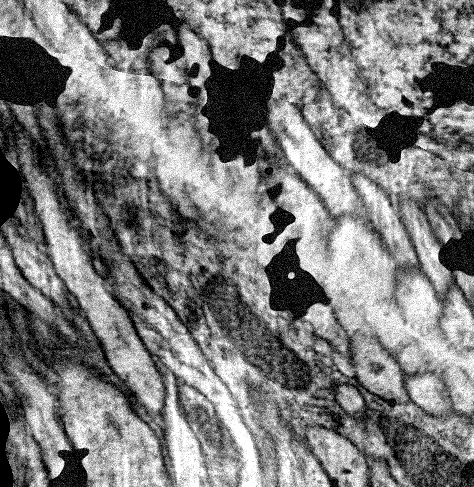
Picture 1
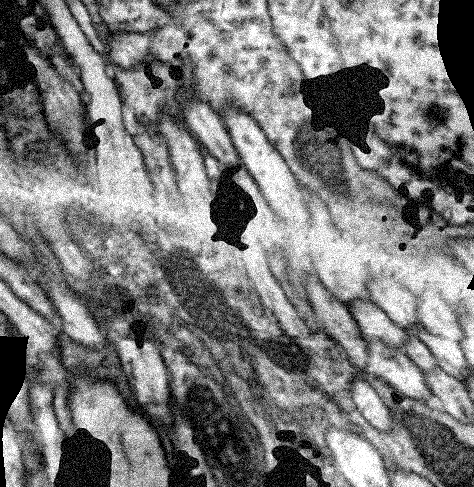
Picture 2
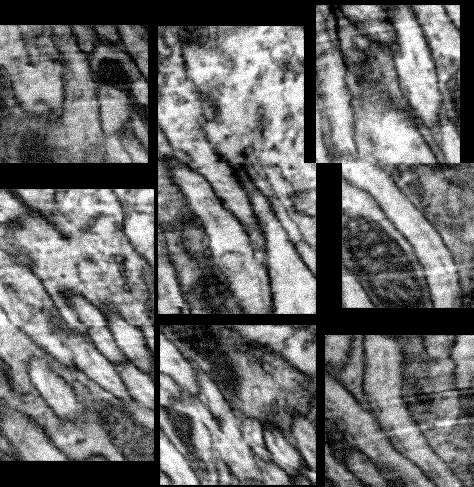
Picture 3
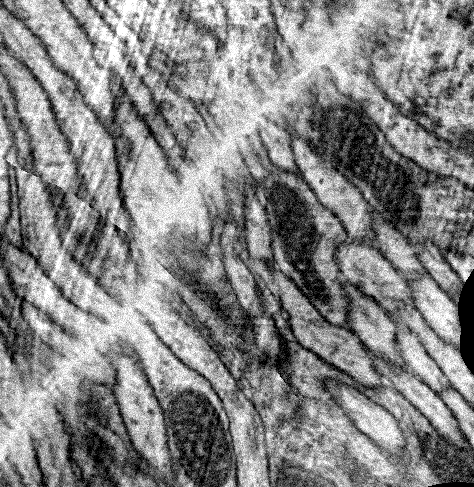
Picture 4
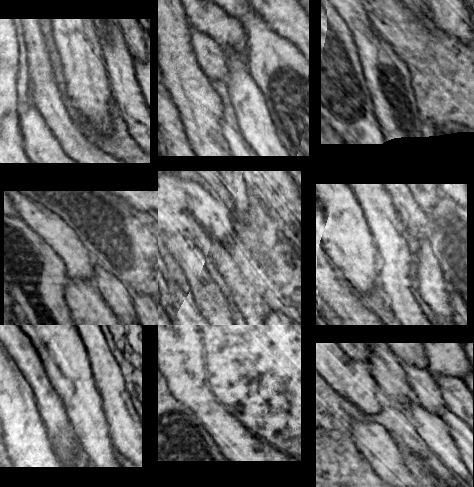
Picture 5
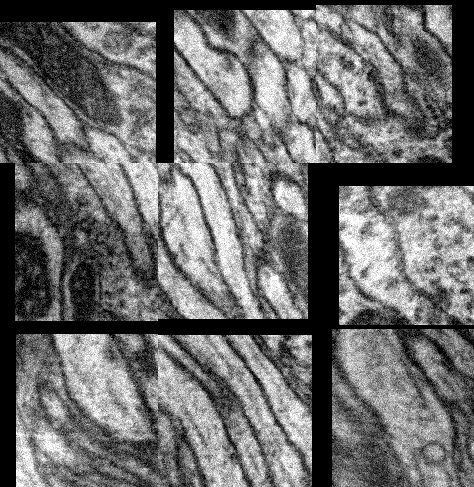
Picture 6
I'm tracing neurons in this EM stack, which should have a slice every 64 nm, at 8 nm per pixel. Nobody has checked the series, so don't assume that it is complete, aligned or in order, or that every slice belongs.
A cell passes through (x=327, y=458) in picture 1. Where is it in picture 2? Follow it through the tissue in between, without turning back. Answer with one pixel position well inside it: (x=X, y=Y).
(x=358, y=461)

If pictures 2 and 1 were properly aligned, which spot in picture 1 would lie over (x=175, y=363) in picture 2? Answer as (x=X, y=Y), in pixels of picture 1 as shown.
(x=176, y=382)

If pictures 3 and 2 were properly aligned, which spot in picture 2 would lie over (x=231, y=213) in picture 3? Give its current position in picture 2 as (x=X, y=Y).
(x=62, y=79)

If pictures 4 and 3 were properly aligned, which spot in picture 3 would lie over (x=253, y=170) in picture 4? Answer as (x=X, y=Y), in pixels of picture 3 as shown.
(x=84, y=50)

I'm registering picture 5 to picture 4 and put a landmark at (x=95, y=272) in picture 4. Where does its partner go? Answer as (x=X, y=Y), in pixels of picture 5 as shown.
(x=94, y=126)

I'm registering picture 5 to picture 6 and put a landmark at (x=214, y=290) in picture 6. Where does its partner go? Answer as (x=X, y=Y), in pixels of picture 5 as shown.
(x=381, y=305)

